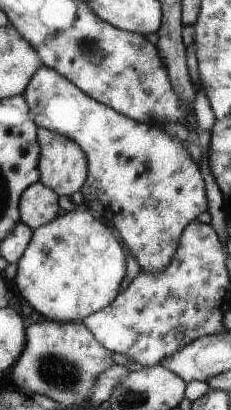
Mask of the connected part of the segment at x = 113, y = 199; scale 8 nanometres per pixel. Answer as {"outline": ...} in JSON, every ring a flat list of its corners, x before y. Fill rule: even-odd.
{"outline":[[44,64,33,73,22,95,29,107,30,117,38,127,73,139,87,155,88,180,79,190,82,194,82,207,97,218,105,218,117,229,143,272,154,275,163,272,176,252,185,225,195,219,199,212,207,211,203,180,195,162,181,146,181,141,161,132,158,126,127,118,98,103,96,99,89,98,84,91],[157,248,167,248,167,260,155,260]]}

